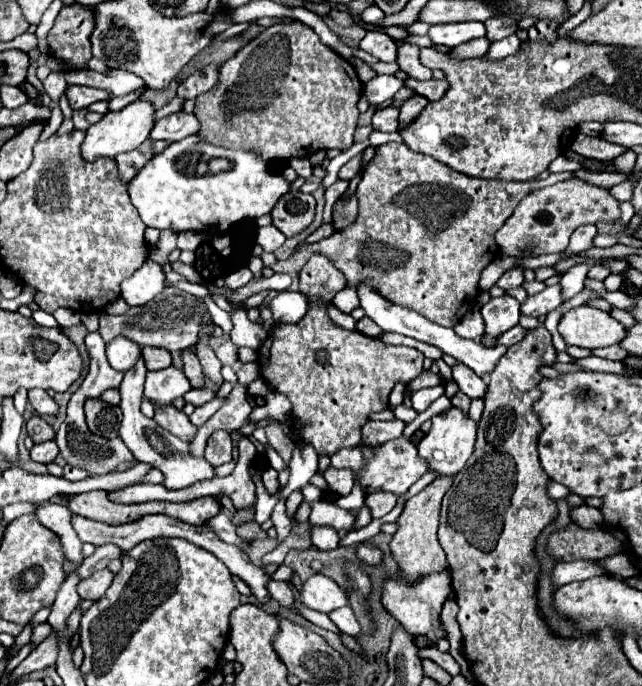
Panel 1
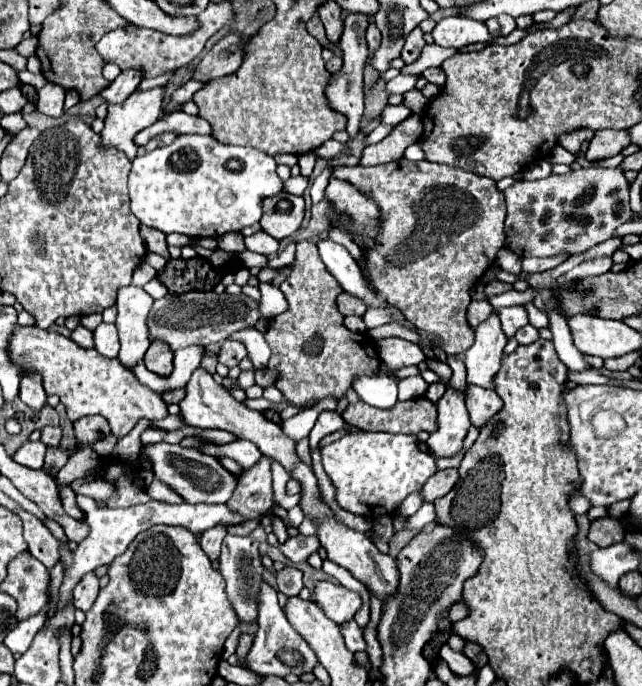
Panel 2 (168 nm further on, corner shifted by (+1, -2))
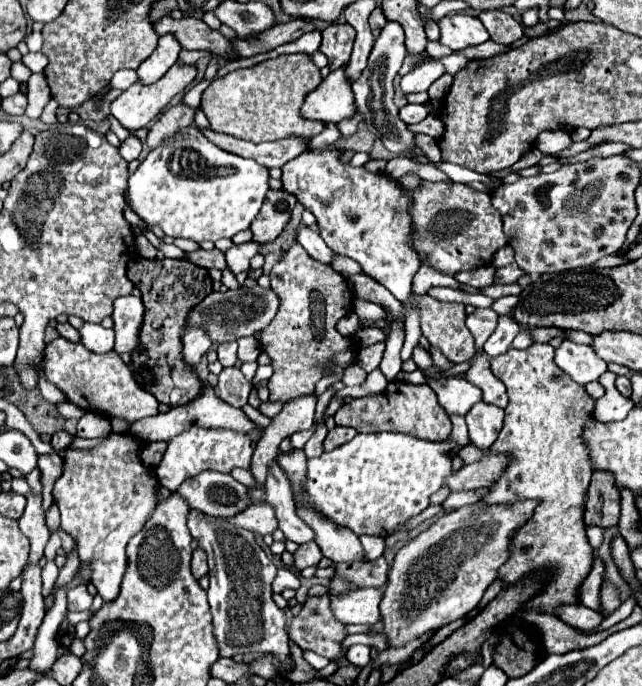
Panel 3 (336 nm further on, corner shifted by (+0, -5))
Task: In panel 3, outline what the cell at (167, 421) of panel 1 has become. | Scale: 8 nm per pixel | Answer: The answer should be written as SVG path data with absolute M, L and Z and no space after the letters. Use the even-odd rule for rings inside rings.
M57 337L45 347L45 375L55 383L71 403L85 411L95 411L109 417L123 417L129 423L143 417L157 415L157 399L147 393L133 377L133 371L119 359L115 351L111 353L91 353L81 343L71 343Z

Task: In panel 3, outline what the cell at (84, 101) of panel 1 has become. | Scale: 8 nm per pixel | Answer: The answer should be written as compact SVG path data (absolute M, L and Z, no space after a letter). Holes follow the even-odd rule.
M171 33L161 35L155 53L151 53L151 57L147 57L147 61L143 61L143 65L139 65L137 69L139 81L147 83L147 85L159 81L167 73L167 69L177 61L181 49L183 47L175 39L175 35L171 35Z

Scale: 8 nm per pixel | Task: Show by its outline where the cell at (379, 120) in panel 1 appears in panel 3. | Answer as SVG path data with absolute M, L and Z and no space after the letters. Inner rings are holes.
M405 105L401 111L399 111L399 115L401 115L401 119L405 121L405 123L419 123L419 121L423 121L427 115L429 115L429 109L425 107L425 105Z

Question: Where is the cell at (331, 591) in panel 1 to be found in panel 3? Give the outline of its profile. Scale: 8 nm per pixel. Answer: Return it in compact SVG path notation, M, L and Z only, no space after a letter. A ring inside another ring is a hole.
M361 589L347 595L337 595L331 599L331 609L335 617L345 623L377 623L379 621L379 601L383 599L383 589Z

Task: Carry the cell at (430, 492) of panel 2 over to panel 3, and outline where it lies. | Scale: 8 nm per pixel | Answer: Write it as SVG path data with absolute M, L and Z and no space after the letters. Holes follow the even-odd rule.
M495 453L491 457L483 457L477 463L465 465L463 469L455 471L451 477L447 477L445 485L451 487L451 491L469 491L477 487L489 487L491 481L497 481L503 475L503 469L507 469L507 457L503 453Z

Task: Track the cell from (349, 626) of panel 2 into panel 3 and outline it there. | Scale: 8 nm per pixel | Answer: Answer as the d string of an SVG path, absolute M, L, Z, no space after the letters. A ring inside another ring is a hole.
M353 645L347 649L347 661L355 667L365 667L371 661L371 649L365 645Z

